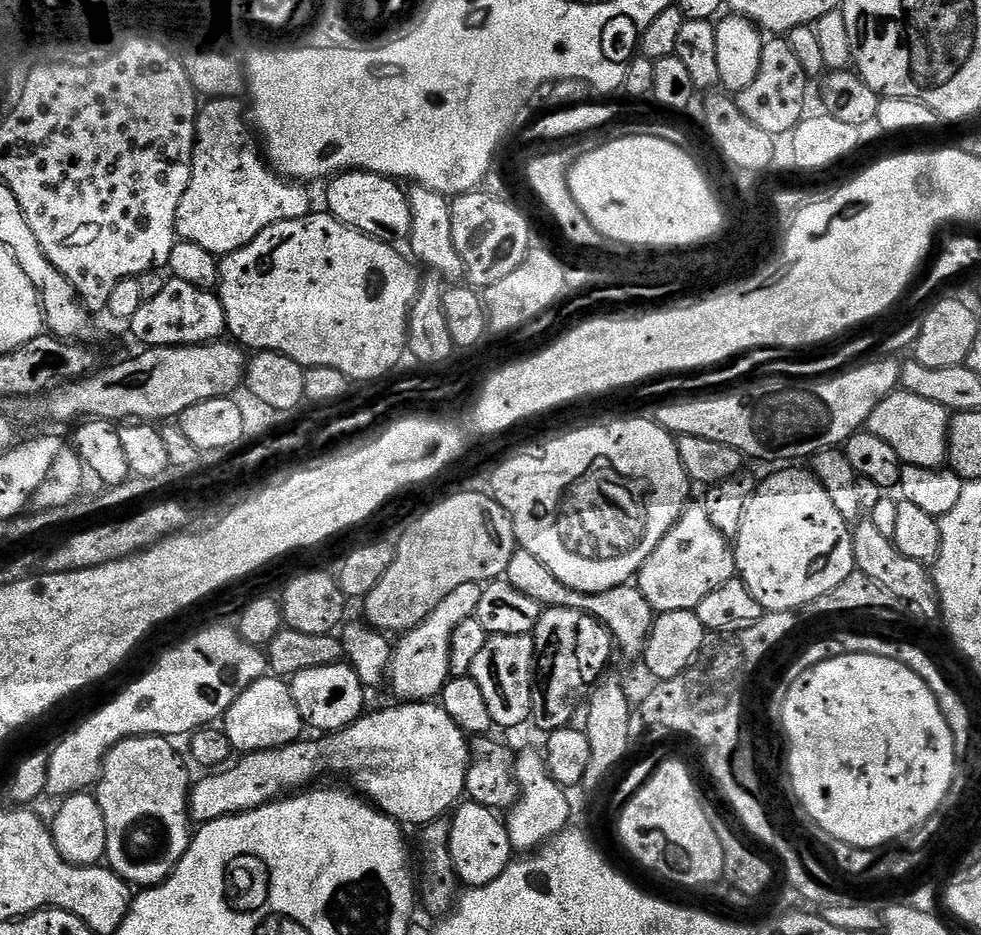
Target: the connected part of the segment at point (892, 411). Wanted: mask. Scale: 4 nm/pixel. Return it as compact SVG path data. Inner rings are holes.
M903 390L891 392L885 400L870 414L867 431L878 434L885 442L890 442L898 450L898 458L904 464L913 464L923 468L939 468L948 455L948 409L930 402L927 398L918 398Z

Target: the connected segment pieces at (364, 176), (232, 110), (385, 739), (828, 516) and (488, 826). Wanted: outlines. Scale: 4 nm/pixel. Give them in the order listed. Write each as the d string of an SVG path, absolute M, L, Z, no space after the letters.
M353 170L341 172L329 179L326 211L338 222L358 230L363 236L395 245L407 241L410 234L410 202L407 191L391 176Z
M229 98L229 99L209 99L207 101L207 103L204 104L204 105L206 105L205 108L203 105L203 107L201 107L199 109L199 111L197 111L197 114L196 114L196 145L194 146L194 150L192 151L192 173L190 174L190 186L186 186L186 194L182 194L182 202L178 202L178 214L176 215L176 235L177 235L177 237L179 237L180 240L185 240L186 242L190 242L194 246L202 246L202 250L210 250L218 258L223 258L223 257L229 256L230 253L236 252L239 248L245 248L245 246L247 244L249 244L249 242L251 242L251 240L253 240L254 238L258 238L258 234L262 234L262 230L266 230L267 228L269 228L270 226L274 226L278 222L286 222L287 220L297 220L298 218L302 218L303 216L309 215L309 213L311 213L314 208L314 205L312 205L311 198L308 197L307 190L304 189L307 187L305 187L305 185L303 183L293 182L293 181L281 176L279 172L273 170L270 167L267 159L265 159L265 157L262 155L261 149L258 147L257 137L254 135L253 129L250 127L249 121L246 119L246 116L245 116L246 121L244 121L244 116L242 113L240 113L239 106L236 105L235 103L237 103L237 101L232 98Z
M396 702L393 705L393 708L384 708L381 712L369 711L349 728L316 738L320 740L301 738L281 748L246 752L239 757L237 764L232 762L223 770L204 774L208 776L202 777L197 784L195 781L188 794L191 819L197 825L209 824L218 818L237 816L240 812L261 808L281 799L285 794L295 794L307 789L313 782L319 781L316 780L319 776L345 776L349 780L347 783L359 795L375 804L401 826L423 826L447 817L465 795L470 755L469 737L457 726L454 718L446 714L439 702Z
M788 466L785 472L761 479L756 491L746 502L746 514L742 514L742 530L734 537L736 571L738 578L754 594L754 602L769 612L794 612L810 602L830 594L834 586L842 586L846 578L856 571L852 549L852 528L843 520L834 501L813 476L800 466Z
M473 802L461 803L451 813L448 849L457 881L468 888L481 888L494 882L494 878L504 873L514 859L507 823L495 811Z

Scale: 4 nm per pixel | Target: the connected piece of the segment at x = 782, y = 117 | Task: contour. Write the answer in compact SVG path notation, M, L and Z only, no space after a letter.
M768 38L762 46L762 62L758 65L758 75L754 77L754 82L746 86L735 97L736 104L754 122L754 126L766 130L773 138L787 137L792 129L804 119L806 109L804 109L804 99L808 96L808 84L810 77L806 70L802 70L798 58L794 55L794 50L790 50L787 39Z

